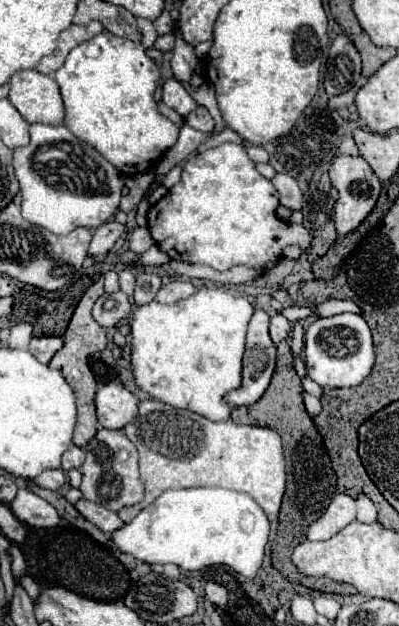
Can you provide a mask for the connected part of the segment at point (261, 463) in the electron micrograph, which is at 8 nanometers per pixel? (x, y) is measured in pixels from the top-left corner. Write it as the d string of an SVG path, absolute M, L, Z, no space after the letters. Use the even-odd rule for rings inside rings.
M146 399L140 403L140 411L136 419L124 427L128 439L136 445L138 457L140 457L140 477L146 487L146 495L140 503L124 507L118 511L120 519L124 523L132 521L140 509L150 505L158 495L162 495L168 489L198 489L198 487L220 487L220 489L232 489L250 495L269 517L270 523L278 521L282 495L286 491L286 465L282 455L282 443L280 435L274 429L258 427L258 425L236 425L234 421L220 421L214 423L202 415L196 415L192 411L180 413L180 409Z

